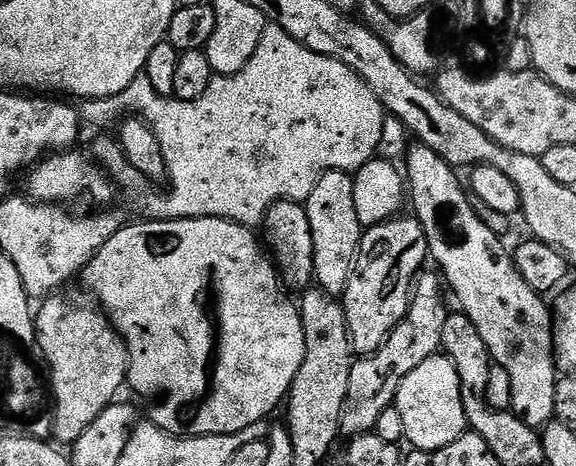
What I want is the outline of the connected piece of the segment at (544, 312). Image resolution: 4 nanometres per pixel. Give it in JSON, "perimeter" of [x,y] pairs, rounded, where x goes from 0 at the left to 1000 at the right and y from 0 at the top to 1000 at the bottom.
{"perimeter":[[[727,311],[707,318],[707,341],[705,418],[715,425],[714,459],[736,494],[748,562],[759,564],[776,622],[781,633],[785,622],[799,657],[793,661],[830,706],[830,723],[844,732],[847,768],[859,785],[878,792],[889,888],[917,916],[943,918],[965,886],[962,843],[969,811],[955,734],[955,659],[944,652],[946,635],[906,603],[884,532],[875,532],[866,509],[833,472],[800,378],[792,378],[793,361],[767,345],[753,320]]]}

